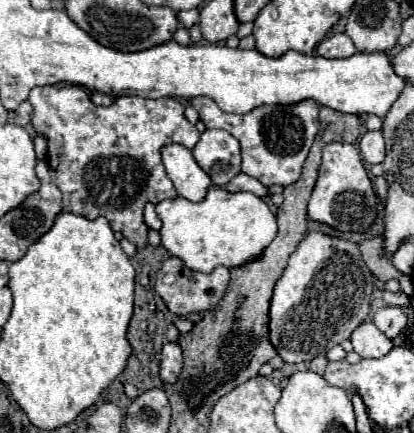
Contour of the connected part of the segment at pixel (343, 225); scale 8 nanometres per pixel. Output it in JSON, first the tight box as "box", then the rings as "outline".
{"box":[307,143,377,231],"outline":[[[329,143],[323,149],[323,163],[307,205],[307,217],[311,221],[325,223],[335,231],[367,231],[377,219],[377,195],[373,191],[371,179],[363,167],[361,155],[355,145],[349,143]]]}

